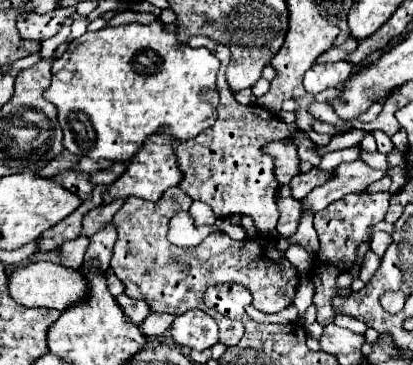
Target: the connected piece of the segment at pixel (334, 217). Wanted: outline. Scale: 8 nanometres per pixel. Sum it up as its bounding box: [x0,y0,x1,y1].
[312,193,392,326]

